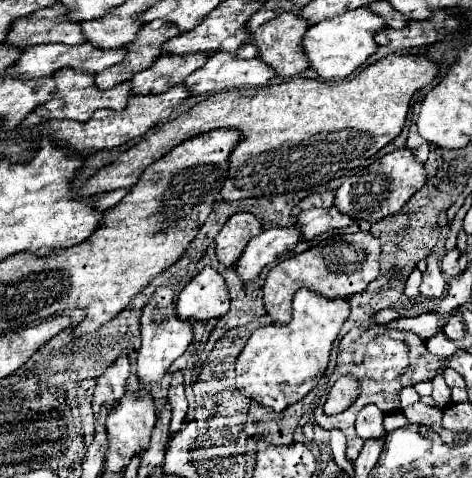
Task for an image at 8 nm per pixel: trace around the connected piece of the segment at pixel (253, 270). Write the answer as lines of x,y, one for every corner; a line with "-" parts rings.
297,224
285,228
269,228
259,236
251,238
245,246
241,258
237,260
237,272
245,282
257,278
263,266
271,264
277,256
287,250
293,250
301,240
301,228

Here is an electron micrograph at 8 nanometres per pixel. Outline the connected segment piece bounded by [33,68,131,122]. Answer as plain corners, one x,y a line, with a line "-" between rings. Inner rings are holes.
67,68
63,70
57,70
53,74
53,80
55,80
55,88
53,88
53,98
45,104
45,106
37,106
33,110
33,114
37,114
39,118
71,118
71,120
79,120
79,122
87,122
95,110
99,108
111,108
111,110
119,110
127,104
127,98
131,96
127,92
127,82
123,84
117,84
115,88
111,90
103,90
99,92
95,88
95,84
91,84
91,74
77,74
77,72
71,72

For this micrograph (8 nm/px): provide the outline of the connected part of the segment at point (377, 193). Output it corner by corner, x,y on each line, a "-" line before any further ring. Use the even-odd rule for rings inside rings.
397,148
369,164
363,174
349,176
335,192
335,206
355,220
377,222
383,216
399,212
401,206
425,184
425,178
425,166
415,160
413,152
409,148

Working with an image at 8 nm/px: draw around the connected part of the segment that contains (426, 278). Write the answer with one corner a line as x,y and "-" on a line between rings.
431,252
427,258
427,268
423,272
423,284
421,284
421,296
425,298
439,298
443,296
445,288
447,288
447,276
441,272
441,260
435,252

